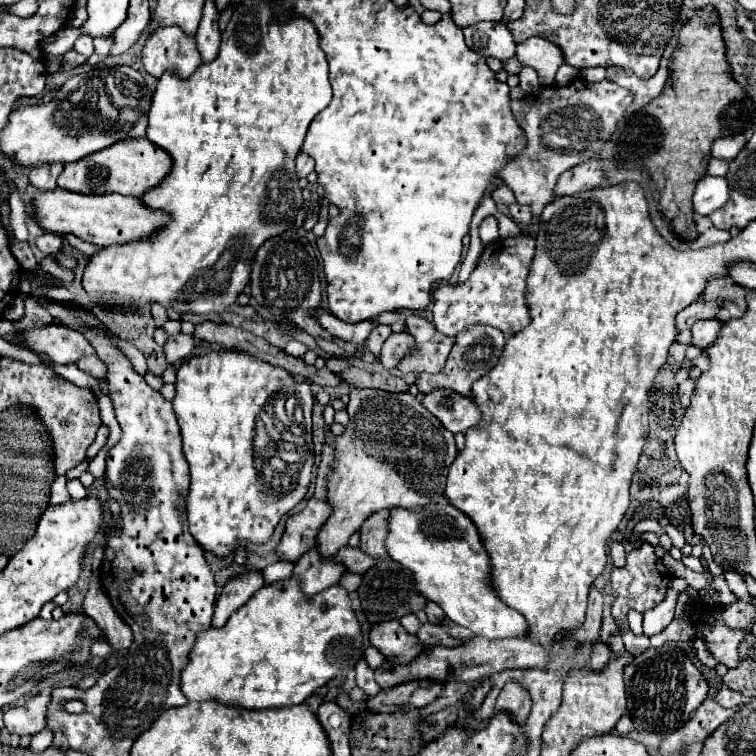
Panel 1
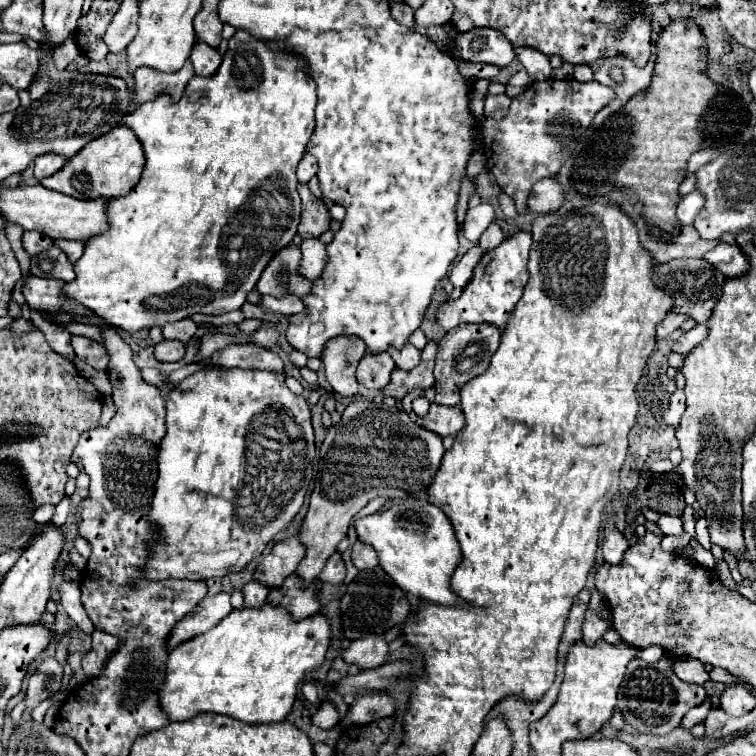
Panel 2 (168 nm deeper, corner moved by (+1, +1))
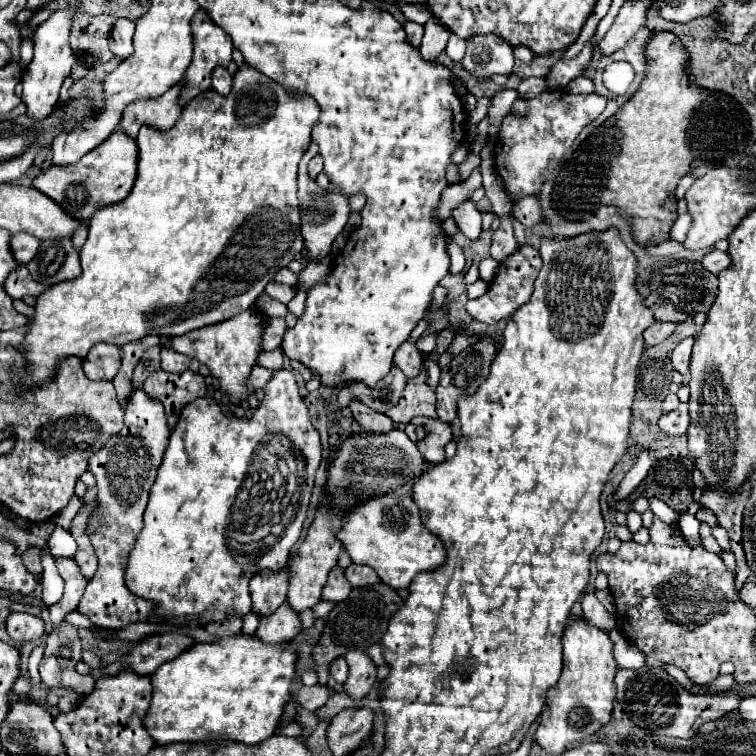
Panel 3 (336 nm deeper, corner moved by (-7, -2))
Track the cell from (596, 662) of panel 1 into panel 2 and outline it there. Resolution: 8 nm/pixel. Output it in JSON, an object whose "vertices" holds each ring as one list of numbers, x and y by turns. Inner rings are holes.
{"vertices":[[588,611,586,621,584,621,584,637,582,637,582,641,586,645,596,645,602,639,602,635,604,635,604,631,608,627,610,627,610,623,606,619,600,619,598,615]]}

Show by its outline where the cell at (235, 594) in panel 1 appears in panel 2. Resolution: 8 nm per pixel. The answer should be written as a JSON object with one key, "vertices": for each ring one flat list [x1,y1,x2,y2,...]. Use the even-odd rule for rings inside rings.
{"vertices":[[222,591,218,595,206,597,188,617,184,617,184,621,176,625,176,629,172,629,172,649,186,639,192,639,214,629,218,621,222,621,230,611,230,593]]}

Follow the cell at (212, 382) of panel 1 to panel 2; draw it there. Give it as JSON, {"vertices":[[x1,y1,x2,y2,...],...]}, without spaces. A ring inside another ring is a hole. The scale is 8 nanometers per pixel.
{"vertices":[[208,367,192,373,184,381,180,381,166,399,166,435,160,443,160,455,158,455,158,481,156,481,156,493,152,501,152,521,160,527,162,543,152,549,152,557,146,565,148,577,152,579,164,579,164,577,192,577,192,579,210,579,210,577,224,577,230,571,240,571,246,567,254,557,262,555,266,545,274,539,278,531,290,525,294,515,300,511,310,479,312,479,312,463,314,463,314,431,310,423,310,409,304,397,294,395,286,383,284,375,260,371,260,369,240,369,240,367]]}

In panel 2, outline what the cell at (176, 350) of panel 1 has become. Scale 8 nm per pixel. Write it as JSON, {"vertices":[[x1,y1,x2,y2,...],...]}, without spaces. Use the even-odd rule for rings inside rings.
{"vertices":[[162,339,156,345,156,359,158,361,180,361,184,357,184,343,182,341,170,341,170,339]]}

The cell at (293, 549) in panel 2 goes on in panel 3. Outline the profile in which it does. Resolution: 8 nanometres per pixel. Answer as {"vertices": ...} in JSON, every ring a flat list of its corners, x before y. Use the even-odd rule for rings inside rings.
{"vertices":[[288,570,280,572,262,572,250,580,250,596,252,596,252,612,262,616,270,616,280,604,286,600,288,590]]}

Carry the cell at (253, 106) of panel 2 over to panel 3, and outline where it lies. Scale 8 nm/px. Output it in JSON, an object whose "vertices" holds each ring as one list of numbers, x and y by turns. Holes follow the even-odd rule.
{"vertices":[[244,64,236,72,234,88,228,96,220,96,212,90,206,96,210,98,210,108,206,110,194,108,194,102,190,102,182,110,182,116,176,120,176,124,168,132,152,132,152,128,140,128,140,134,136,138,136,144,138,144,136,184,132,186,132,192,128,194,126,200,122,200,120,204,112,204,112,208,100,208,96,210,96,216,92,216,88,240,80,250,82,274,74,280,58,282,36,296,32,322,28,324,24,342,18,346,18,350,24,354,24,374,16,376,14,380,16,390,20,390,20,394,52,382,64,358,78,356,80,360,84,360,94,344,106,342,114,346,124,346,148,334,182,336,190,330,218,324,226,320,228,316,240,314,256,302,256,298,264,292,264,286,270,280,274,280,274,276,282,268,286,268,294,258,300,256,304,244,302,244,300,224,298,224,300,214,298,214,298,198,296,198,296,176,298,176,298,162,312,140,310,132,312,132,312,124,316,124,320,116,320,108,316,108,316,102,312,98,292,100,292,96,288,96,288,92,284,92,280,84,272,84,272,80,268,80,266,76,260,76,260,72,256,72,254,68,248,68,248,64]]}

